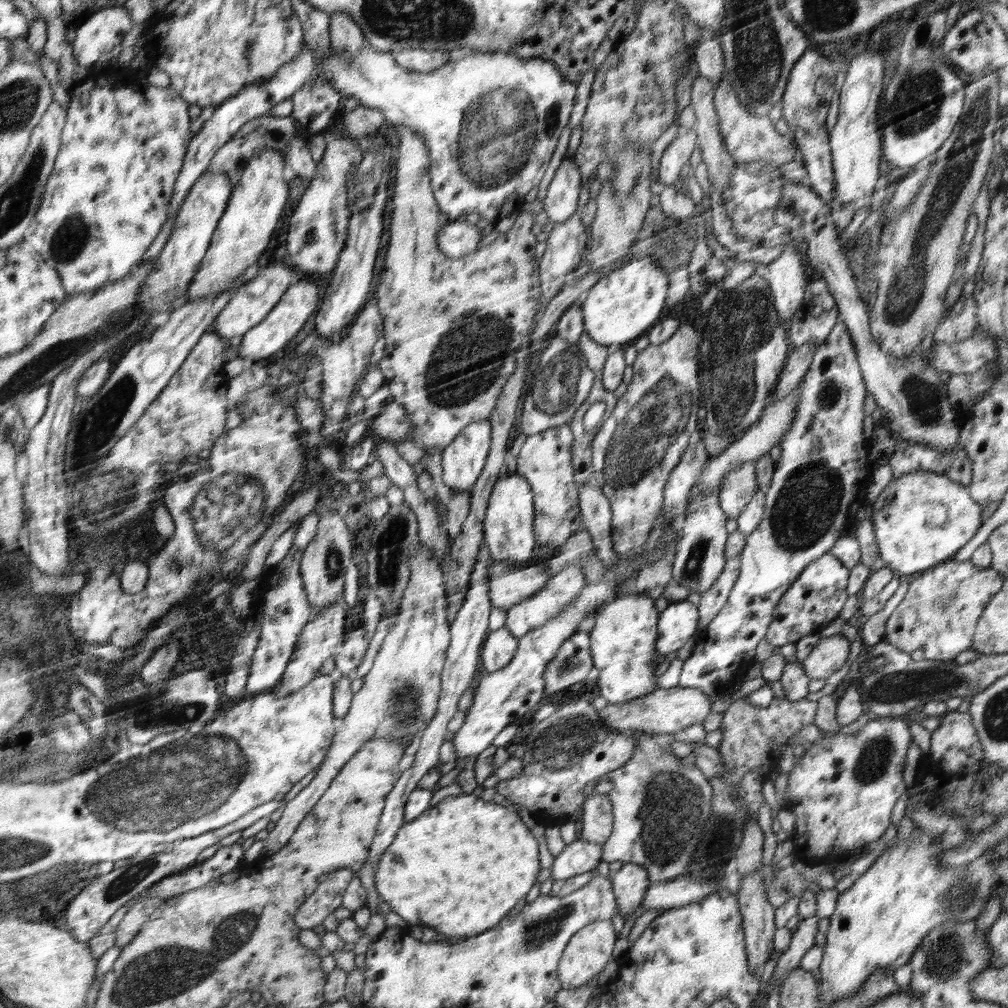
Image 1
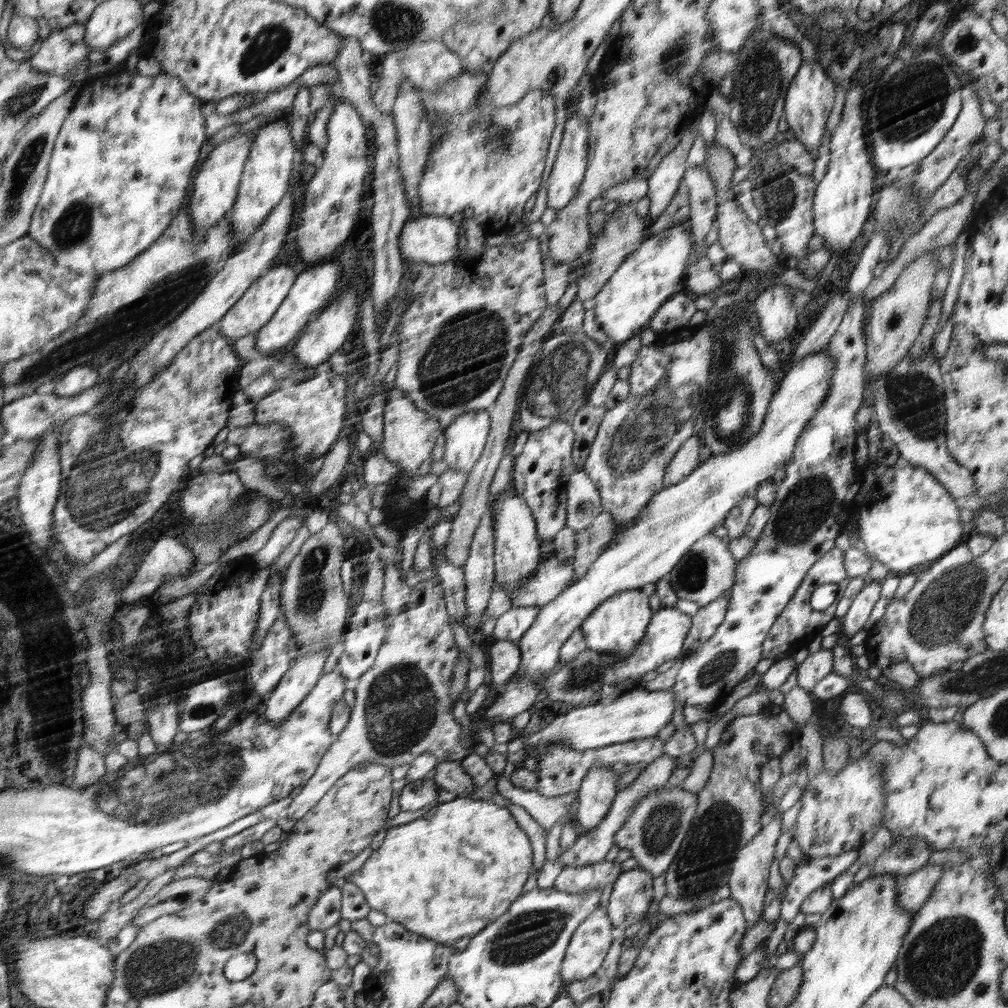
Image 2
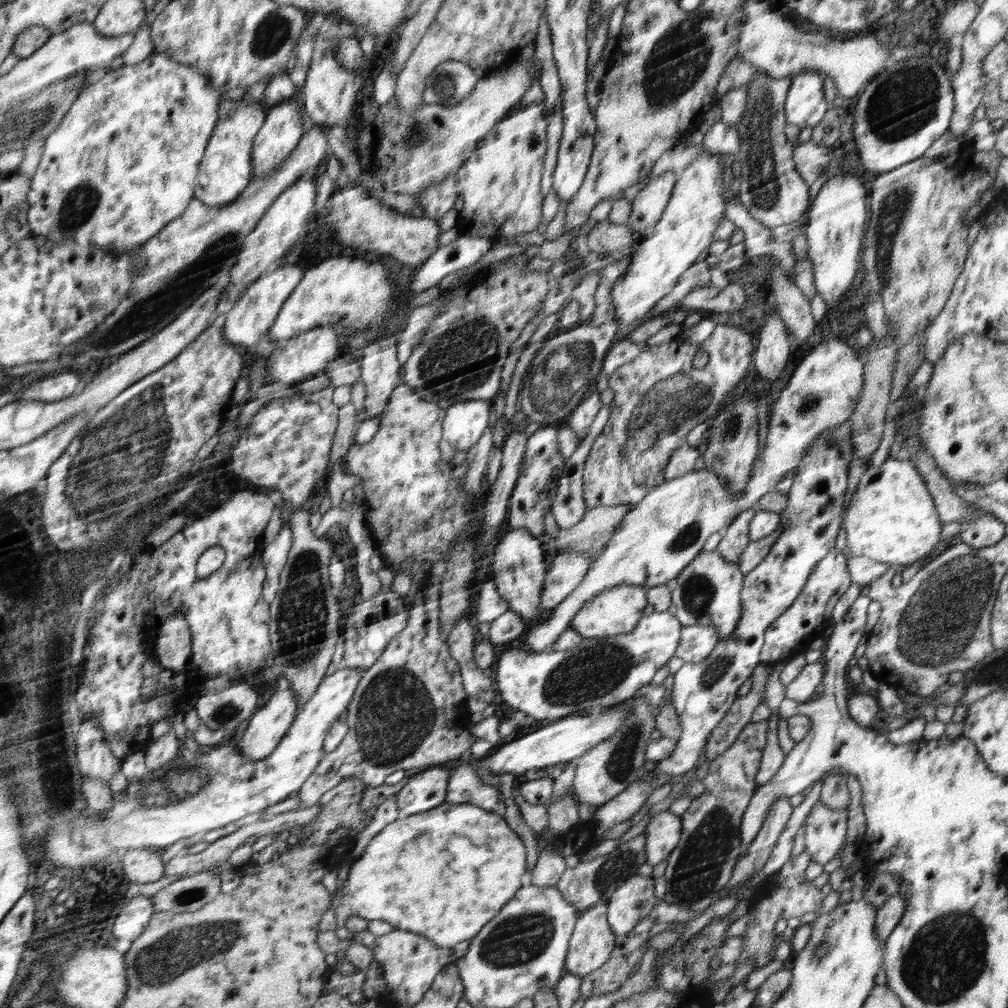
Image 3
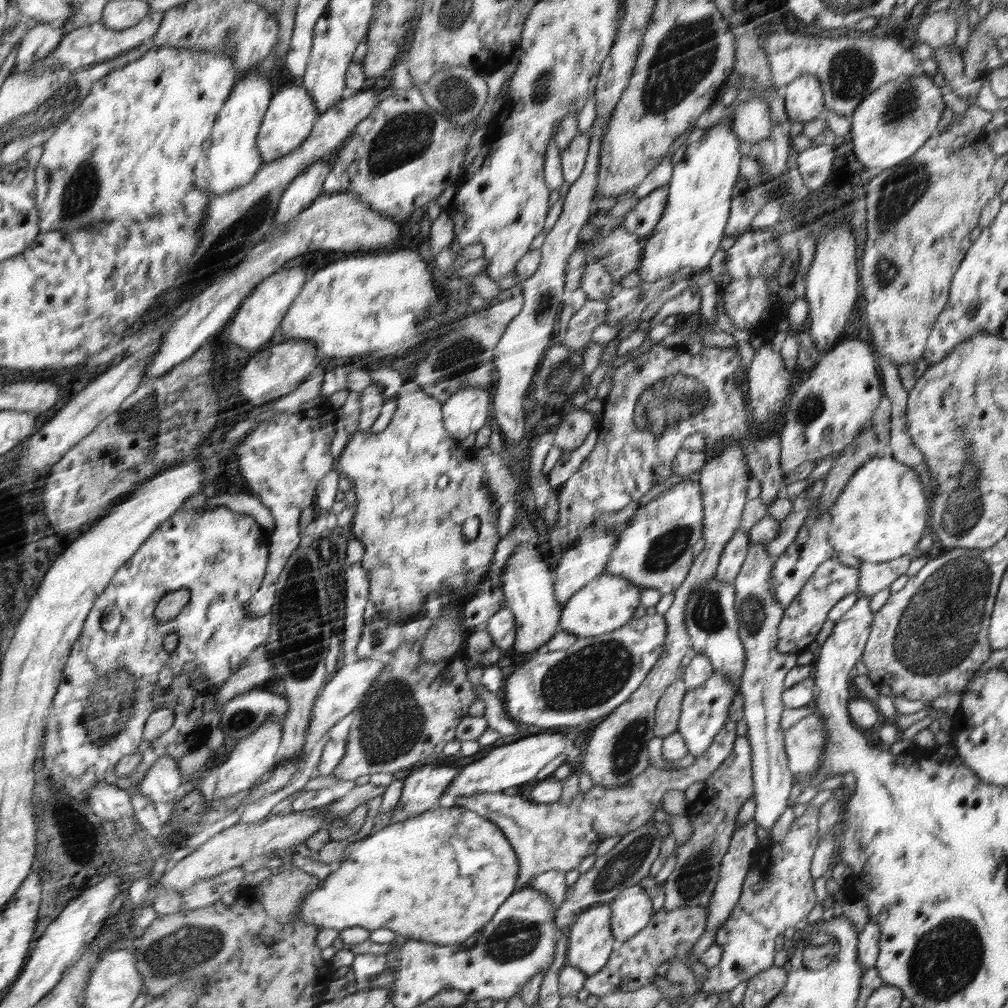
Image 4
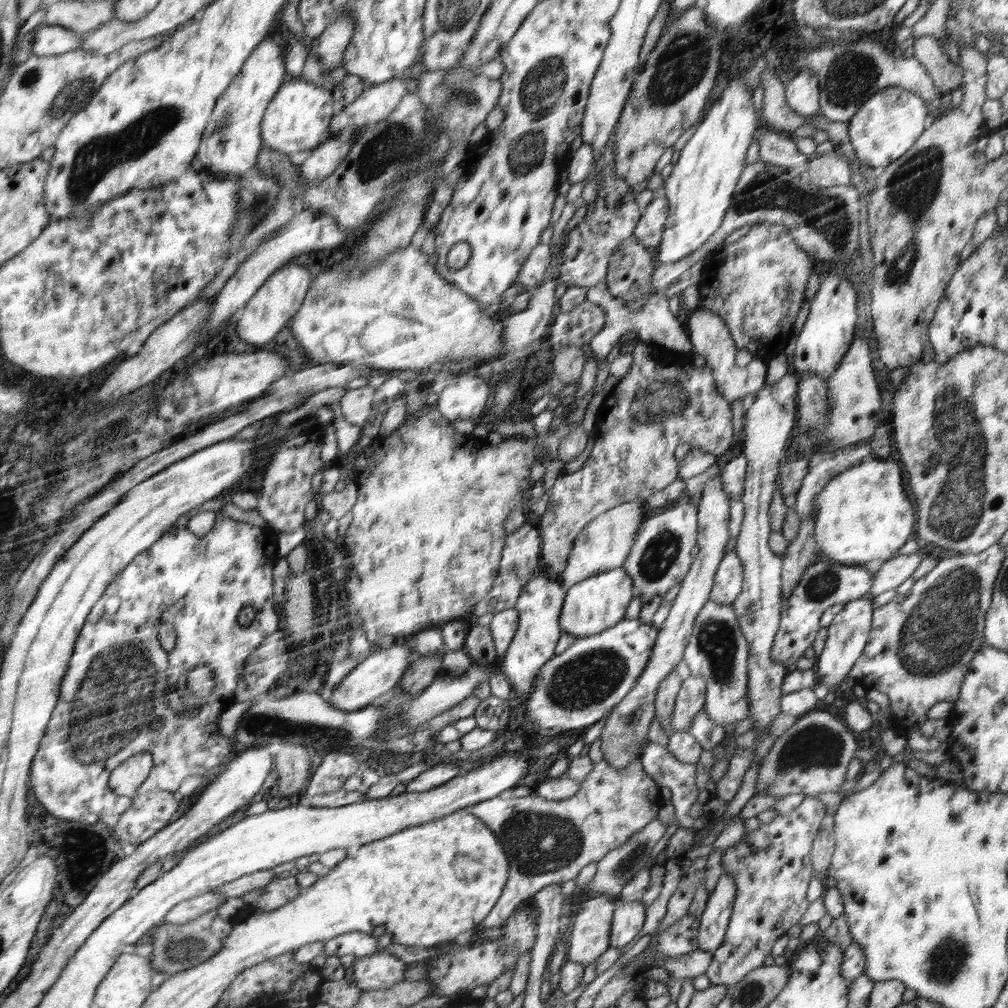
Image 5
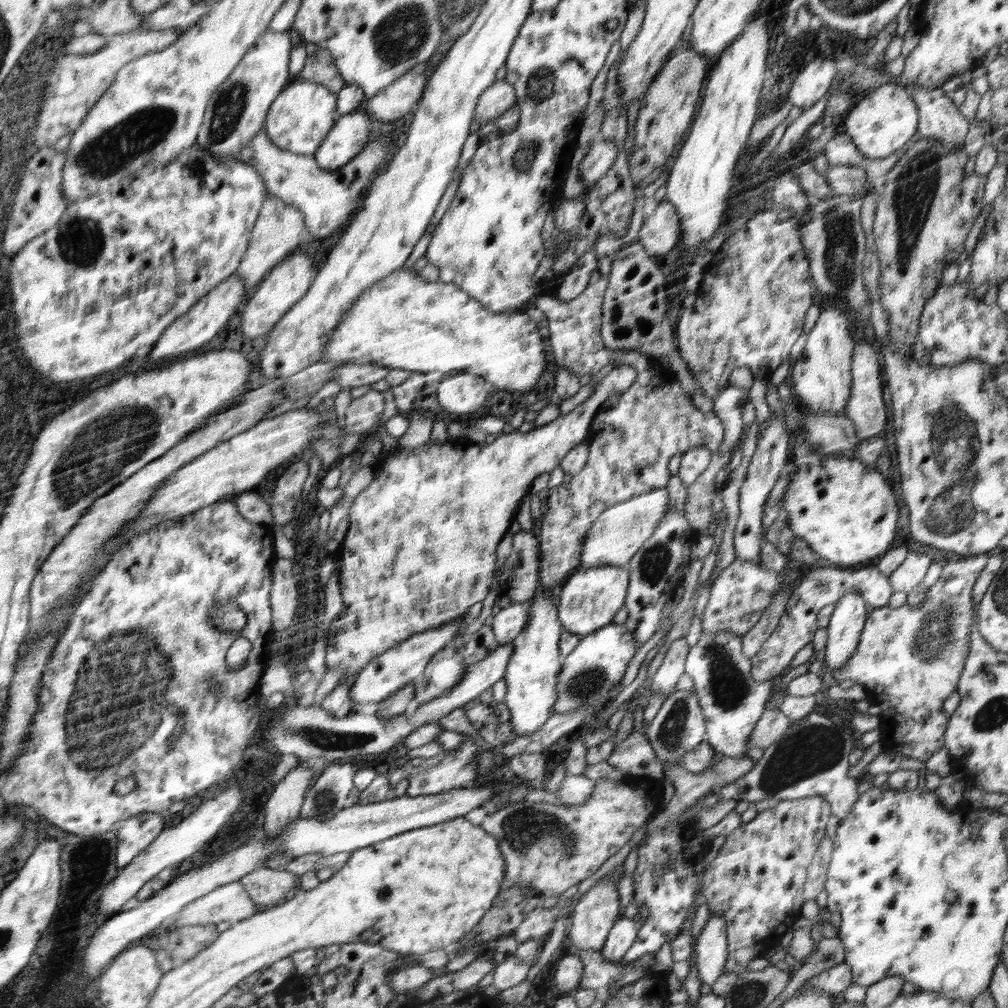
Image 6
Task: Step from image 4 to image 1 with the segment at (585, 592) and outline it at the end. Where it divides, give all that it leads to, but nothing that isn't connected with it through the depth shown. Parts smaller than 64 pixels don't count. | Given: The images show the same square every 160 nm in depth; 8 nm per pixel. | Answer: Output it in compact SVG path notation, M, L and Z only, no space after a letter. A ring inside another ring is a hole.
M632 593L612 598L599 608L595 626L589 632L593 666L599 670L597 685L600 694L610 704L627 704L654 692L656 688L656 644L660 637L656 632L660 612L654 608L654 600L648 595Z

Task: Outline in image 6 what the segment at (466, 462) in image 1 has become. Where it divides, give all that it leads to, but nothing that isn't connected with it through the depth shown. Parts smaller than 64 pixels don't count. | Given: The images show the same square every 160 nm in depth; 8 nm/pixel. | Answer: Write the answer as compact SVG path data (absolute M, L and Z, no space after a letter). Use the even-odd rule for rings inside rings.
M455 372L441 380L436 396L442 408L448 412L473 412L482 406L488 396L488 386L484 377L474 373Z

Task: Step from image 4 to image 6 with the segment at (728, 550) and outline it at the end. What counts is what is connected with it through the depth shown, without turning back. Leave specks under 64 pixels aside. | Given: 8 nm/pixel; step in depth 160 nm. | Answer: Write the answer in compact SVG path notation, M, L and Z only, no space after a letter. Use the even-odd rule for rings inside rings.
M735 559L714 581L710 597L701 617L703 632L728 630L732 634L744 635L758 624L760 617L783 586L784 578L772 571L764 570L760 563Z

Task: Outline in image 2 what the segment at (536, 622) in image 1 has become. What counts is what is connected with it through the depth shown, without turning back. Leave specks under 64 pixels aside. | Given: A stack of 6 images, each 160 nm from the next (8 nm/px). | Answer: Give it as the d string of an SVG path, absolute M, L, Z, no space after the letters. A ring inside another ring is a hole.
M538 606L511 607L496 619L491 639L518 642L534 624L538 614Z

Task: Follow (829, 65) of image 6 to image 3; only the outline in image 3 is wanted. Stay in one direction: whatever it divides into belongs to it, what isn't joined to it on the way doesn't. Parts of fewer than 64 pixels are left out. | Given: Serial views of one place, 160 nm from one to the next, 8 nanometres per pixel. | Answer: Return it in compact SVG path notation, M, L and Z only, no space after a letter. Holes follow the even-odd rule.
M801 72L795 75L787 99L788 124L796 124L802 130L807 126L813 128L824 118L829 107L826 103L823 82L824 78L818 72Z

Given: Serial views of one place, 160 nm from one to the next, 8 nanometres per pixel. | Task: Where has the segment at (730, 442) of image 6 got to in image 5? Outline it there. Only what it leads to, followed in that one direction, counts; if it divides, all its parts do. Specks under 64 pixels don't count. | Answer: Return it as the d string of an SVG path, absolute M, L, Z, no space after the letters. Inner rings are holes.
M705 308L702 312L692 312L689 316L688 330L689 341L692 343L690 356L700 356L705 362L710 363L711 370L714 370L715 387L728 404L744 398L746 394L757 393L763 387L768 361L753 358L745 368L737 368L734 360L737 348L720 316L708 312Z

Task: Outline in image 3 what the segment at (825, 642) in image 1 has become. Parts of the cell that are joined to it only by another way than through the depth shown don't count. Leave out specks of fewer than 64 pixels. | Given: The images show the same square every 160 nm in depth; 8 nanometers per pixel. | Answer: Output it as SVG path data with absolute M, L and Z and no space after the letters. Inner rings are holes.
M818 659L818 661L814 663L807 664L802 669L802 672L786 686L785 697L798 702L810 700L825 674L826 665L824 665L821 659Z

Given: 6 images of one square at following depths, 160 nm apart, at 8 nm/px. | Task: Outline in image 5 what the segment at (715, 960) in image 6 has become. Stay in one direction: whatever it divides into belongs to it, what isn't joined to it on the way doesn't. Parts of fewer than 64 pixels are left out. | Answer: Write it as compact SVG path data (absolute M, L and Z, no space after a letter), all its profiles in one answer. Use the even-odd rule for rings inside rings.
M722 870L717 885L707 901L707 906L701 915L701 925L698 930L698 949L704 952L716 953L727 934L731 915L737 896L738 886L735 885L735 874Z

